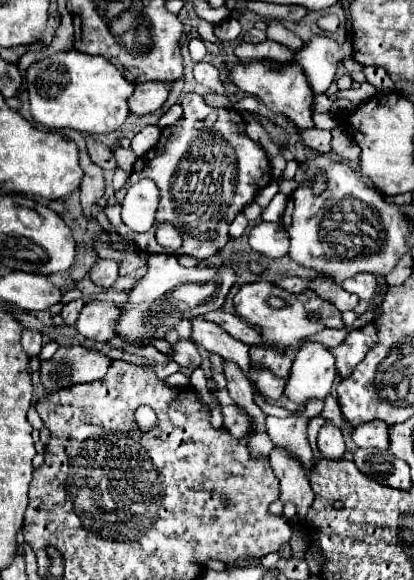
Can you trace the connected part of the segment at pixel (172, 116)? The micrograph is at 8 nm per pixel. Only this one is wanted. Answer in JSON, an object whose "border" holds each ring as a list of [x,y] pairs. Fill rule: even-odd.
{"border":[[[174,104],[174,106],[170,106],[168,112],[156,122],[156,126],[158,126],[160,130],[170,128],[170,126],[174,126],[174,124],[180,120],[180,116],[182,116],[182,106],[180,106],[180,104]]]}

